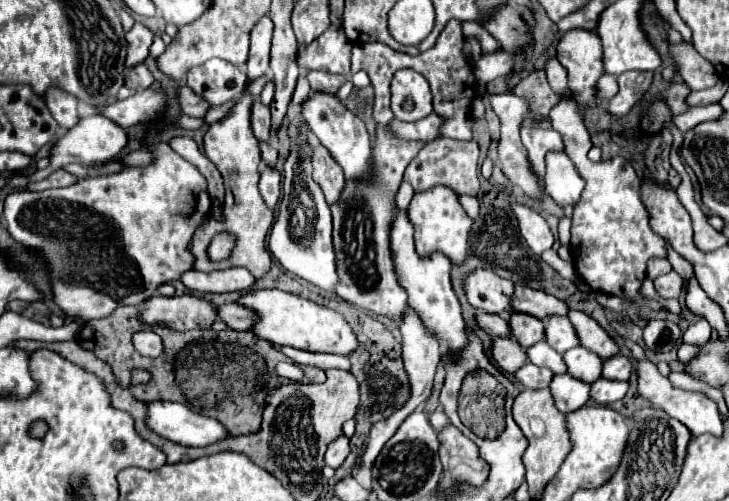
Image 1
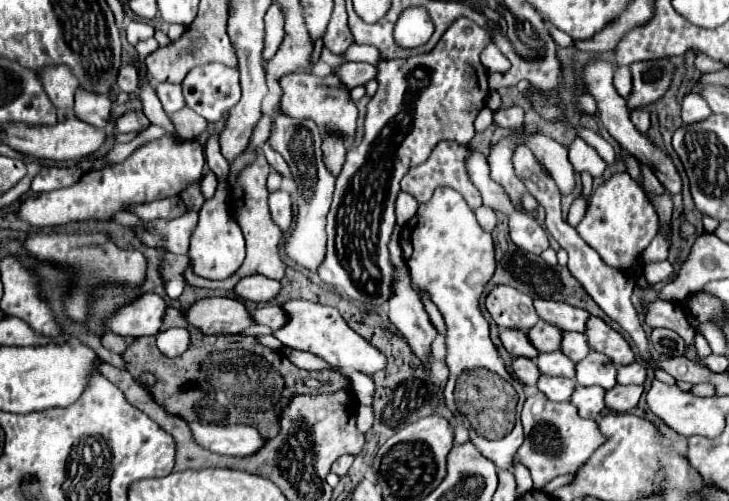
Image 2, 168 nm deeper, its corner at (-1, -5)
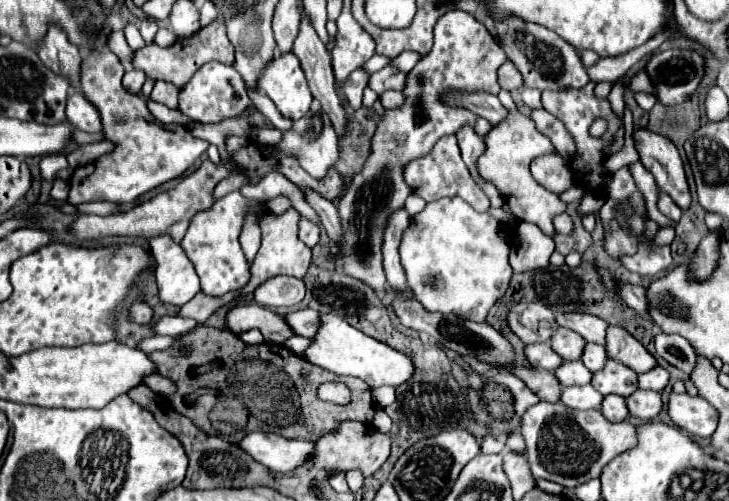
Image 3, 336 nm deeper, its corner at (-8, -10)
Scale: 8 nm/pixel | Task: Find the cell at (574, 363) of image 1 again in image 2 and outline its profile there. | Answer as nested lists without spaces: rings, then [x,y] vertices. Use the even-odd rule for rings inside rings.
[[[591,351],[585,359],[581,359],[577,365],[577,383],[579,385],[599,385],[599,387],[613,387],[617,381],[615,381],[615,375],[617,375],[617,369],[613,365],[613,361],[609,357],[605,357],[603,353],[595,353]],[[599,381],[611,381],[611,383],[599,383]]]

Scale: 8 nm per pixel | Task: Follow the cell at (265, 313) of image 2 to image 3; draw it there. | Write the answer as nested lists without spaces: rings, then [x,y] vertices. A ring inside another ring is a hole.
[[[296,310],[296,312],[290,312],[286,314],[286,320],[290,324],[290,328],[294,330],[294,334],[298,336],[314,336],[320,328],[320,314],[316,310]]]

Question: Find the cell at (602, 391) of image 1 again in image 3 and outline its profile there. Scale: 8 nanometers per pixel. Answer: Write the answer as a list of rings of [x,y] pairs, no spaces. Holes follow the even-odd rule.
[[[636,390],[632,396],[626,398],[628,410],[632,416],[648,422],[656,418],[662,410],[662,398],[660,392],[648,392],[648,390]]]

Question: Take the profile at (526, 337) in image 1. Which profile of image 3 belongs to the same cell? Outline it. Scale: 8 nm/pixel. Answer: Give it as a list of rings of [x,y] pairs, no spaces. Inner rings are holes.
[[[560,328],[560,330],[552,336],[550,346],[552,346],[556,352],[560,352],[560,356],[562,356],[564,360],[580,360],[586,342],[584,342],[584,338],[582,338],[580,334],[576,334],[576,332],[572,332],[572,330]]]

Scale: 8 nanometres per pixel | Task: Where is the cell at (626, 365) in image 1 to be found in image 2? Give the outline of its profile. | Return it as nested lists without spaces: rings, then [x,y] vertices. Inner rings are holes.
[[[629,363],[629,365],[621,365],[617,371],[617,381],[633,381],[637,385],[643,385],[645,381],[645,367],[641,363]]]

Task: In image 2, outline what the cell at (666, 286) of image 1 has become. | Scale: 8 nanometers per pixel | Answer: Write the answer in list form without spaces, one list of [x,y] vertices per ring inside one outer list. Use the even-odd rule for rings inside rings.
[[[669,261],[649,263],[649,265],[645,265],[643,275],[645,275],[645,279],[647,279],[651,285],[661,283],[661,281],[667,281],[667,279],[673,277],[673,265],[671,265]]]

